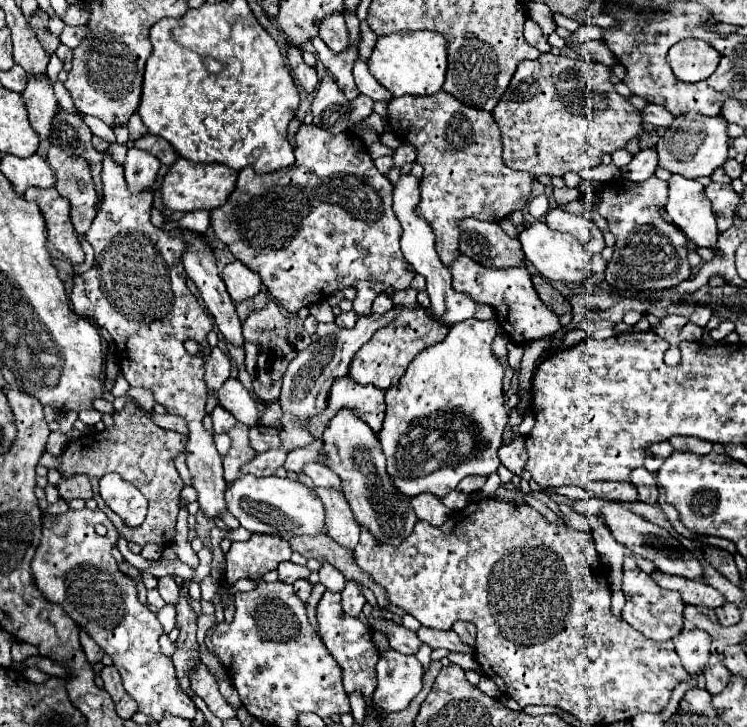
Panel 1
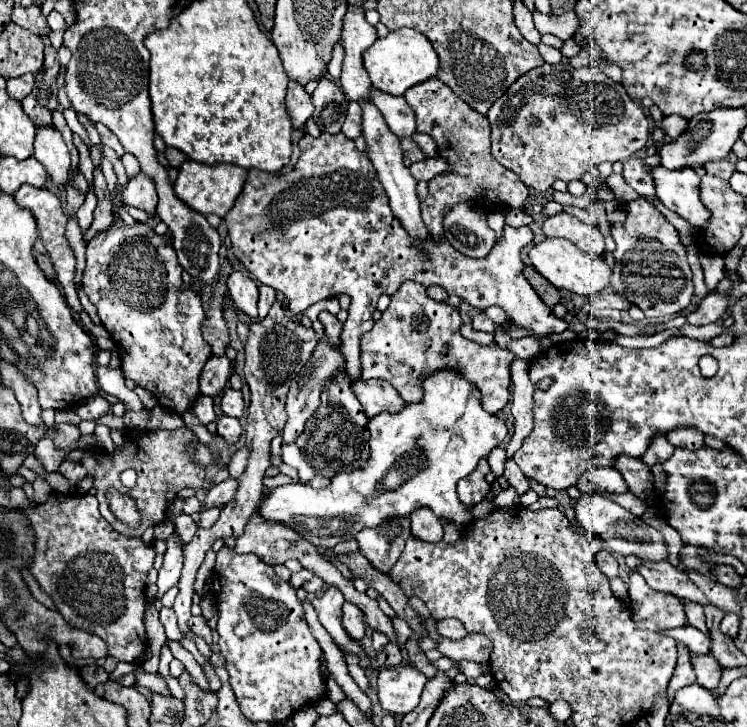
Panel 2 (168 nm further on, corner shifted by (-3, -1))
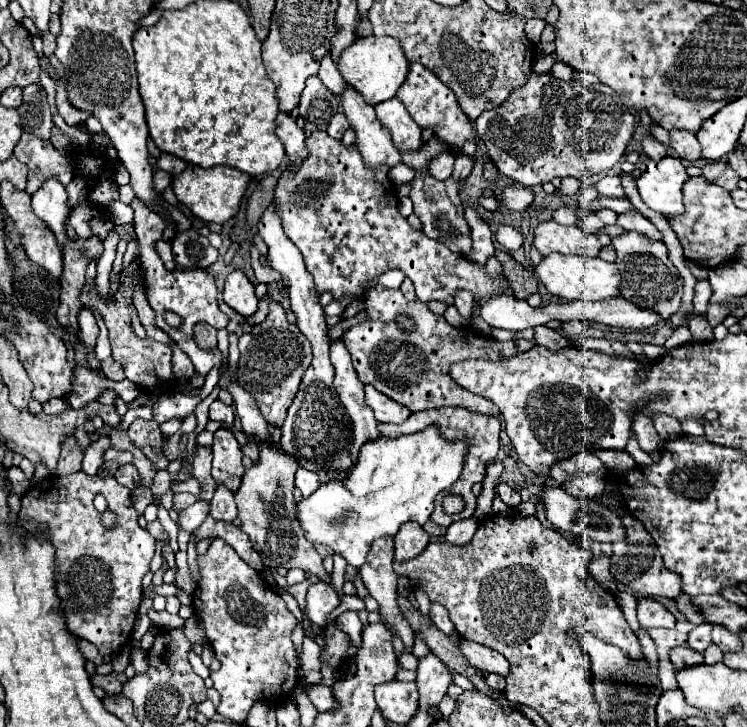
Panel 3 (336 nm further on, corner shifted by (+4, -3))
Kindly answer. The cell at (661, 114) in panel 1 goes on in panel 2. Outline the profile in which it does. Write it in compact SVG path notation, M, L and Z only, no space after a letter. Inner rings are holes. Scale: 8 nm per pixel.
M664 116L664 120L660 122L660 128L664 128L664 132L670 136L670 140L676 140L688 126L688 120L682 116Z

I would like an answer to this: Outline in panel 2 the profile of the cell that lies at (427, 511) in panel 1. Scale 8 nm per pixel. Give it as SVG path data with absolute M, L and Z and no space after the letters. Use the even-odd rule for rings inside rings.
M420 508L410 516L412 522L412 536L424 542L440 542L444 536L442 522L432 514L428 508Z

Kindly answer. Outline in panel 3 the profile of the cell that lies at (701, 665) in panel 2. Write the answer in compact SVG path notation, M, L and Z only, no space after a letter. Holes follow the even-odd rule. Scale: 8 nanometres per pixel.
M677 646L671 650L671 662L675 666L675 670L683 670L683 668L691 668L703 662L703 654L693 652L687 646Z

